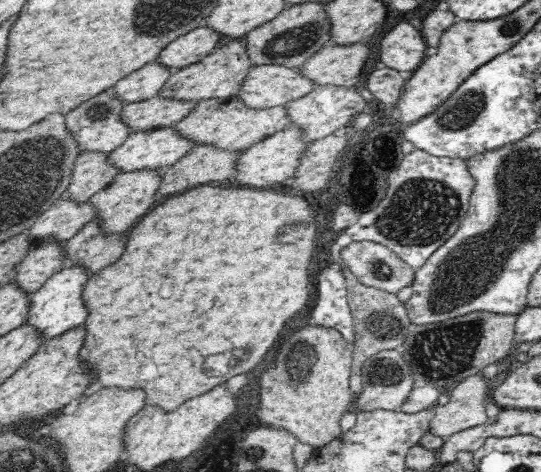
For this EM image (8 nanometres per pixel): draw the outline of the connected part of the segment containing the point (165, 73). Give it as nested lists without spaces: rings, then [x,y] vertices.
[[[159,61],[151,62],[117,81],[112,90],[116,90],[127,102],[140,101],[159,95],[161,88],[171,79],[178,68]]]

